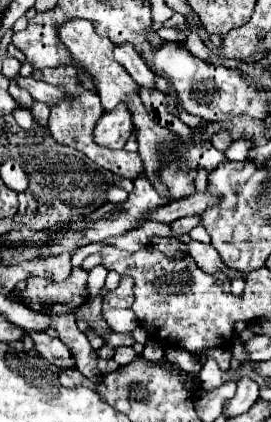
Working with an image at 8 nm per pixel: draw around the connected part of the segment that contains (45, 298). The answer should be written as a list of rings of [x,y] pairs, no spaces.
[[[74,267],[70,277],[62,283],[32,277],[28,279],[26,291],[22,293],[22,297],[18,297],[18,301],[38,313],[46,313],[46,307],[48,307],[48,313],[58,313],[58,311],[64,311],[62,305],[76,309],[88,297],[86,277],[88,273],[80,267]]]

